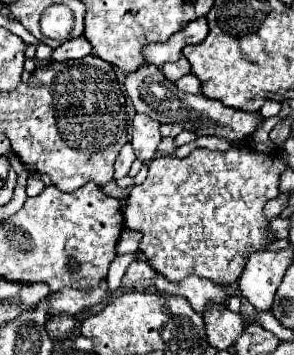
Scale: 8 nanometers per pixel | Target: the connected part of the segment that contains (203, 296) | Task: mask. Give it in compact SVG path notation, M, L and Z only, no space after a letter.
M195 275L179 281L179 283L171 283L165 277L157 277L155 289L161 295L185 297L197 313L203 313L209 301L219 303L219 305L227 305L227 293L223 291L223 287L211 283L209 279L201 279L201 277L195 277Z

